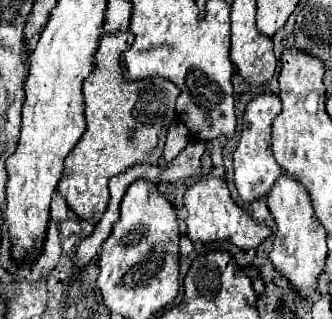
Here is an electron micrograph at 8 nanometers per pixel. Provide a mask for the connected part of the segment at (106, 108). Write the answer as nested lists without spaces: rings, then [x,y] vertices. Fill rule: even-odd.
[[[110,32],[100,40],[96,52],[96,70],[84,82],[84,104],[86,104],[86,132],[66,156],[66,164],[58,190],[64,194],[72,212],[84,220],[98,222],[108,206],[108,180],[120,172],[126,172],[134,164],[150,162],[158,164],[164,150],[164,140],[170,122],[176,118],[176,98],[180,88],[162,78],[152,76],[136,82],[128,82],[120,70],[120,54],[130,46],[134,34]]]

